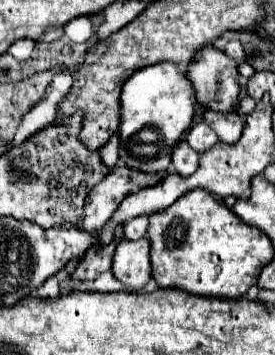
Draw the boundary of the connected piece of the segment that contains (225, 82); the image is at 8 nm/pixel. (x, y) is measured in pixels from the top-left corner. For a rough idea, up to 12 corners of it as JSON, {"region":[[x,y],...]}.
{"region":[[205,46],[187,68],[195,96],[239,110],[237,64]]}

